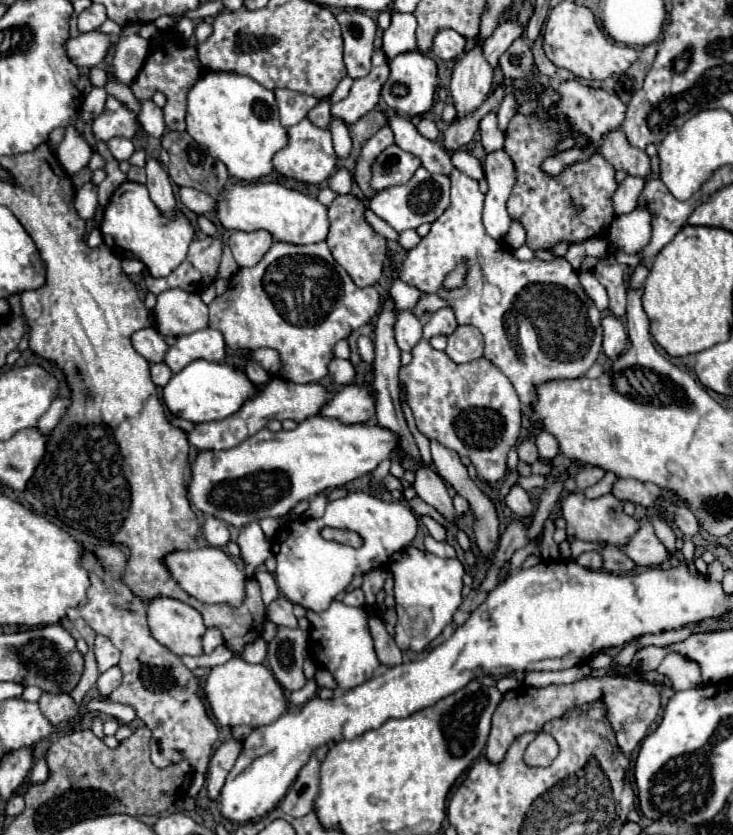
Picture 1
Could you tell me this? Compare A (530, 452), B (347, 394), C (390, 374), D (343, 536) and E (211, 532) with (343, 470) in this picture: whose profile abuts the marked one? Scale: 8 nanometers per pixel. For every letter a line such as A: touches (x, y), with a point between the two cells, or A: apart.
A: apart
B: touches (339, 421)
C: touches (394, 435)
D: apart
E: touches (221, 520)

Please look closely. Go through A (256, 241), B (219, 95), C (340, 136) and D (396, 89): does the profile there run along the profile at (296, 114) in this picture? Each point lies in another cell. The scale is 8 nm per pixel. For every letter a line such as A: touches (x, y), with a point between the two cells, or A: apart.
A: apart
B: touches (278, 111)
C: apart
D: apart

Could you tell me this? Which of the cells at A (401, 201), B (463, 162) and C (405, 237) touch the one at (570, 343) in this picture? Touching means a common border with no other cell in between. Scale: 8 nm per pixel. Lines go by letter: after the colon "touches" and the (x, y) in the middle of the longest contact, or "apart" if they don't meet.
A: touches (450, 201)
B: touches (466, 174)
C: touches (415, 245)

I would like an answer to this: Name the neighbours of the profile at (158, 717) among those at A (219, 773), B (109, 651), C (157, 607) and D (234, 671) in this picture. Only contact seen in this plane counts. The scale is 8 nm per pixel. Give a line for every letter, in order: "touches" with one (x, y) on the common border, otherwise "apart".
A: touches (210, 758)
B: touches (113, 644)
C: touches (154, 637)
D: touches (215, 721)

